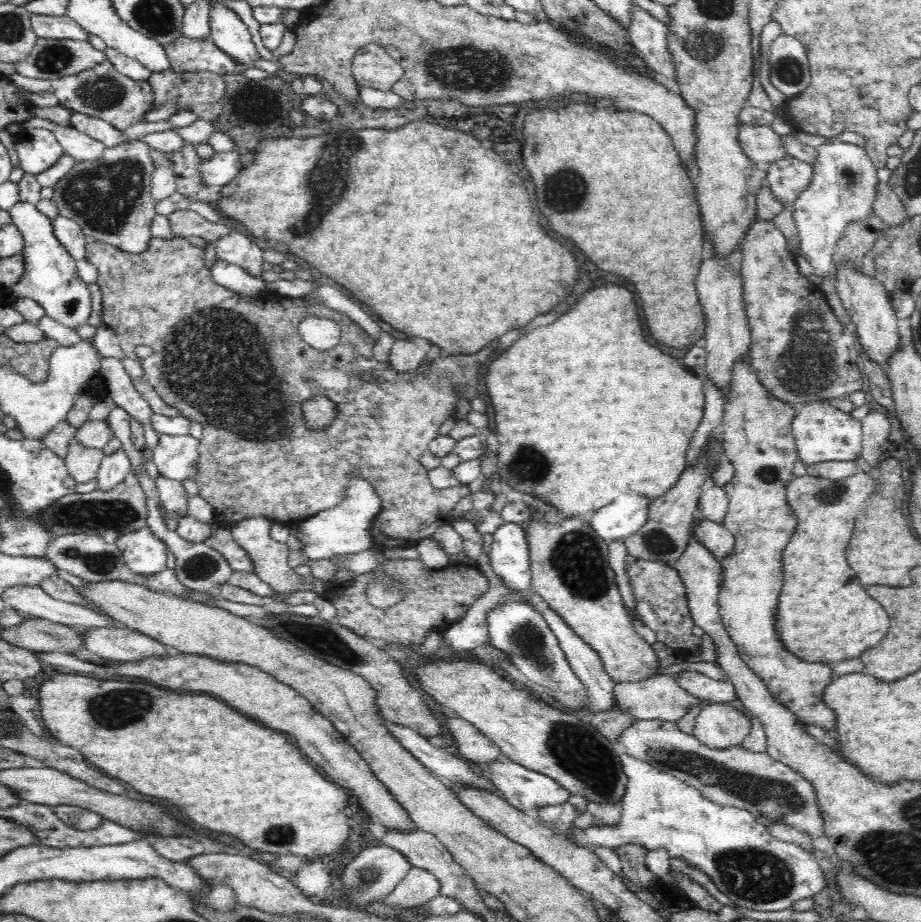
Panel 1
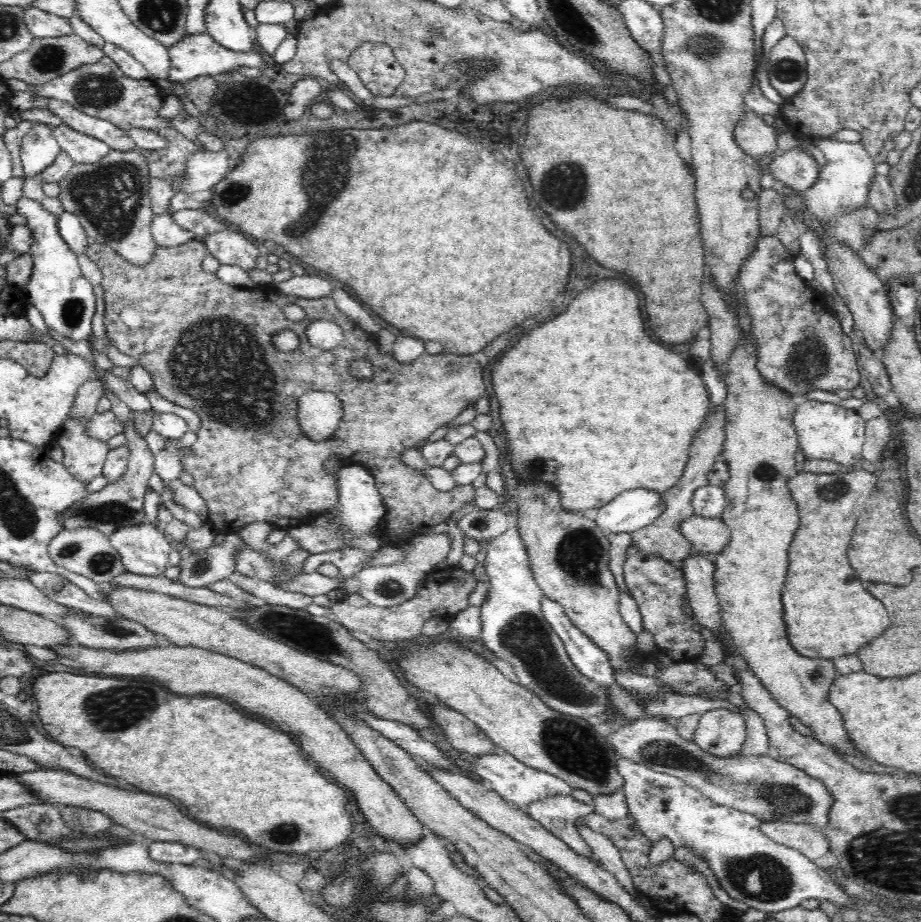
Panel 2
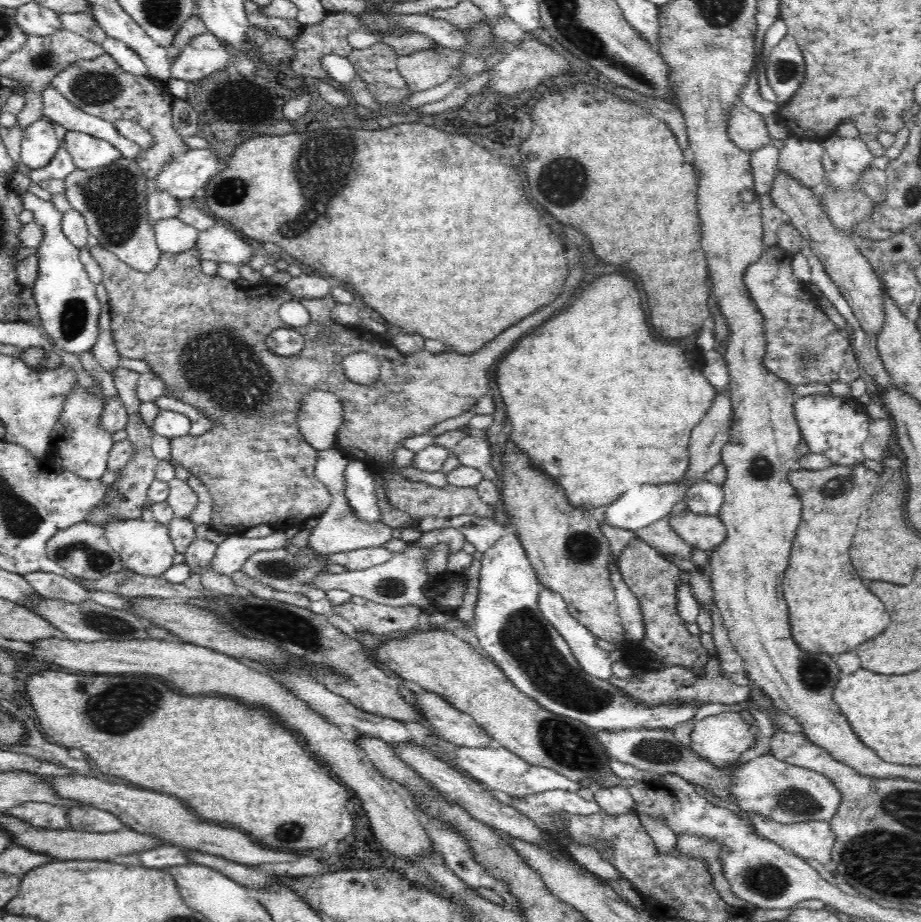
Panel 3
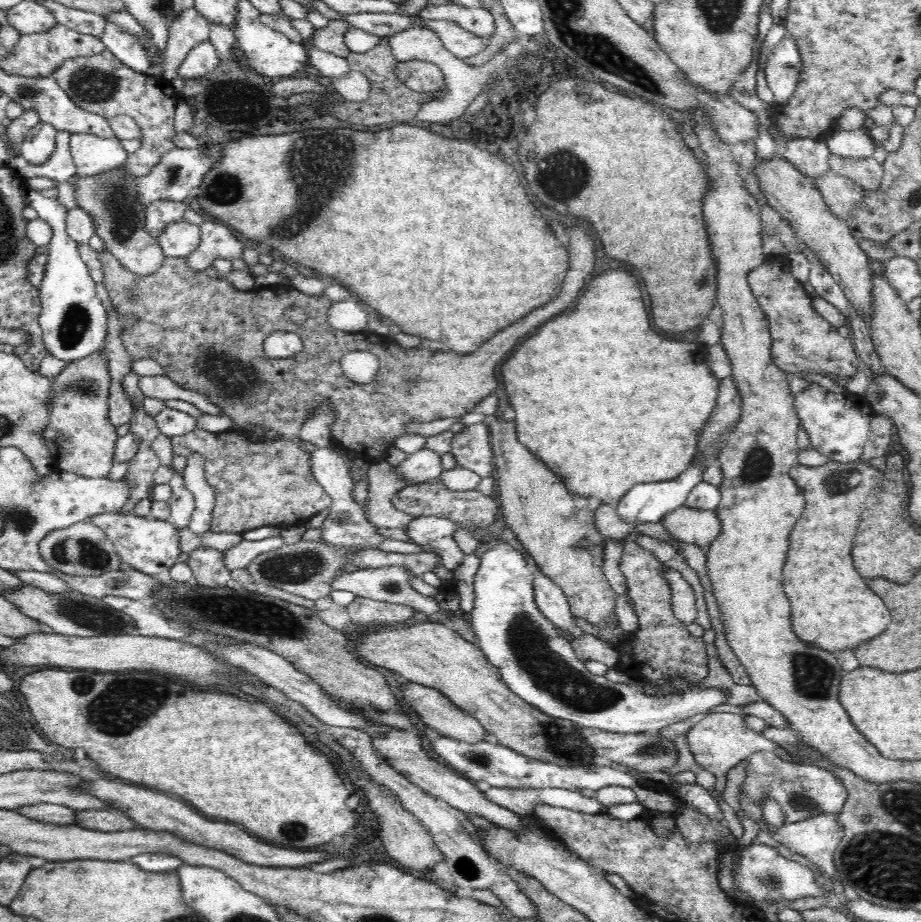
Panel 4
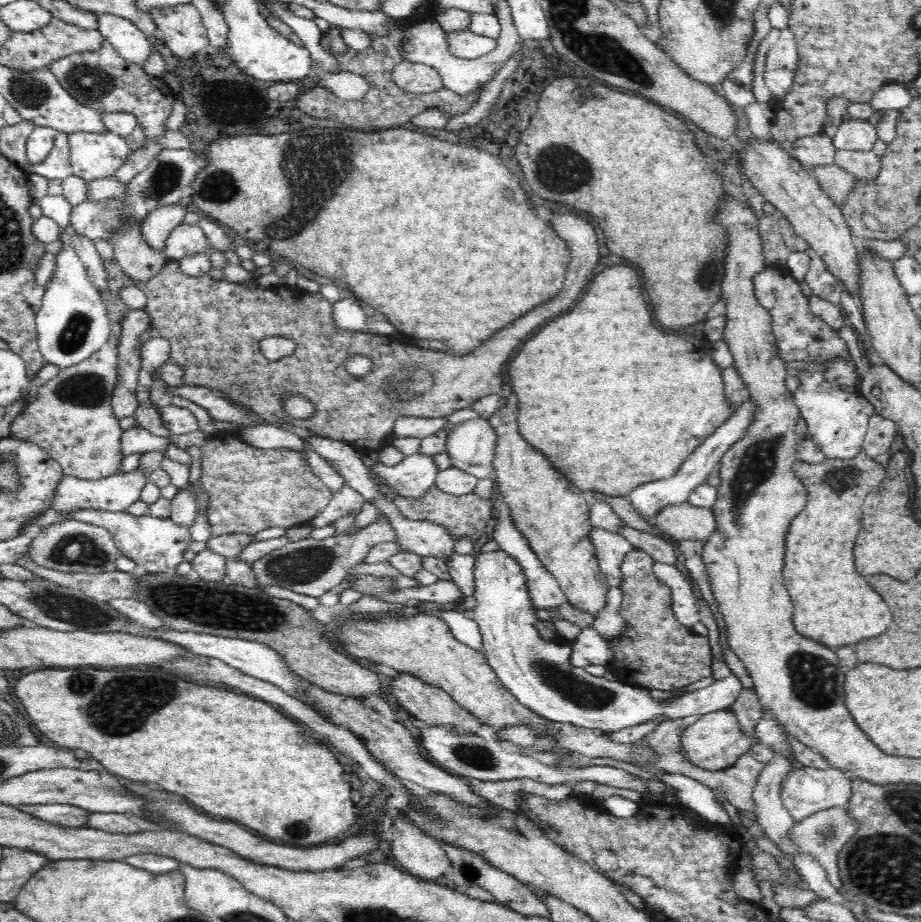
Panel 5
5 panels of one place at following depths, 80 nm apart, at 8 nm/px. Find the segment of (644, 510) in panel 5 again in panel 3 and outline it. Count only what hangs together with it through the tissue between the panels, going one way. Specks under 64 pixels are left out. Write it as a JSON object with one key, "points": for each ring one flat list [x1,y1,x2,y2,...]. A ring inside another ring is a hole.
{"points":[[685,482,674,484,635,485,609,504,604,520,612,528,638,530,671,513,674,503,687,496]]}

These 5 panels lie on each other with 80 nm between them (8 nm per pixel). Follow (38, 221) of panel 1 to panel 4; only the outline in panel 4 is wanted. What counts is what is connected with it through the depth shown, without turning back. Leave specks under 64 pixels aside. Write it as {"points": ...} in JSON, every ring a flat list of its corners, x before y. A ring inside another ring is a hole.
{"points":[[29,189,27,206,38,213,40,220,52,227,52,240,48,244,48,262,40,290,41,313,38,318,42,327,44,348,48,354,66,362,76,362,94,354,105,344,107,333,107,312,103,301,97,296,96,283,90,270,81,260,78,244,66,233,68,208,57,198,42,196]]}

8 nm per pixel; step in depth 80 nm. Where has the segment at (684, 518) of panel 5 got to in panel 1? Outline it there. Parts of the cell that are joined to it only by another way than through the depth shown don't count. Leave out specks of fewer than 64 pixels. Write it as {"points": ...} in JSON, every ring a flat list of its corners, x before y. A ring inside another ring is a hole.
{"points":[[696,518,690,526,690,531,718,561,730,556,734,550,734,534,719,522]]}

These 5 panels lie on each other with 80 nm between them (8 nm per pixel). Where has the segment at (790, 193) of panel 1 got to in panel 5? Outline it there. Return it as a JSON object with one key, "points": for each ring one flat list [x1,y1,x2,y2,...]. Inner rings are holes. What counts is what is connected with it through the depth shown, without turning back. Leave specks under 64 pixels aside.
{"points":[[818,132,814,136,797,138,793,142,793,148,792,156,808,170,814,166,833,164,837,151,832,144,832,139,823,132]]}

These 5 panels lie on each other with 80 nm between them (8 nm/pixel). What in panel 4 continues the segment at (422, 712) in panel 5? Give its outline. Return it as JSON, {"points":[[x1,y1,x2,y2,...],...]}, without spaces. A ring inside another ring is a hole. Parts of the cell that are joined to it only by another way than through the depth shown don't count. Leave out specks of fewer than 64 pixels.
{"points":[[411,681,408,684,402,684,400,687,404,701,421,718,421,726,427,728,431,733,437,733,448,739,455,739,466,743,478,743,485,740,485,729,478,723,478,720,462,711,460,707,456,707,439,690]]}

